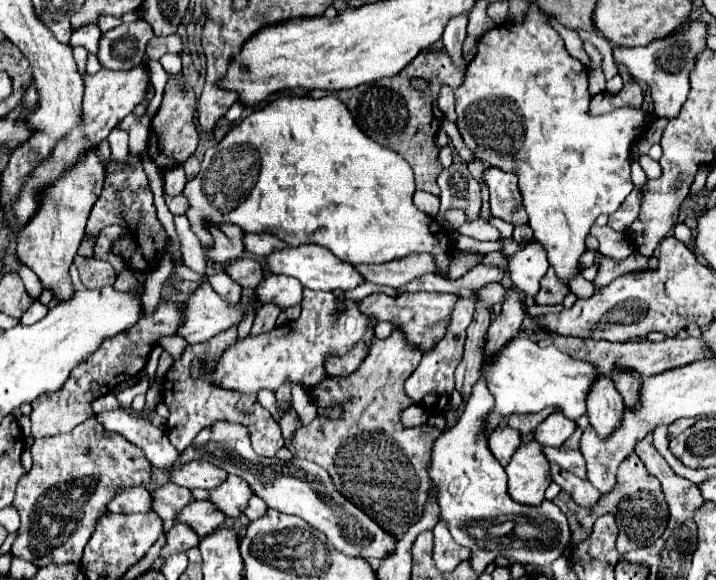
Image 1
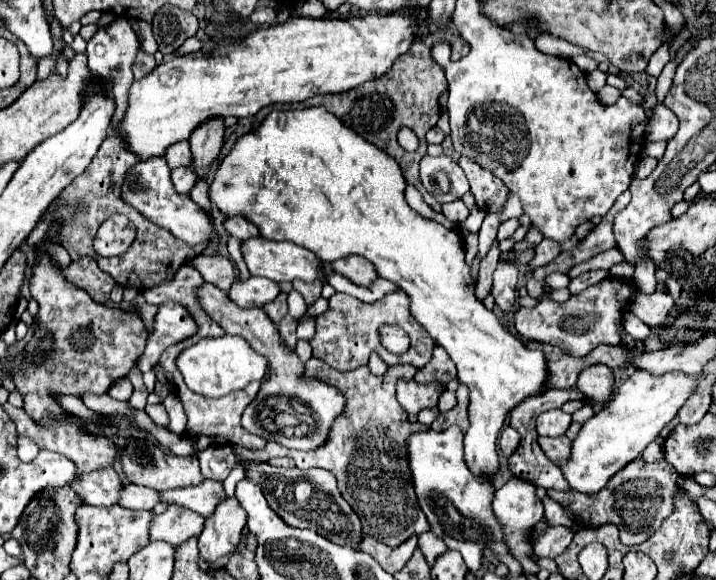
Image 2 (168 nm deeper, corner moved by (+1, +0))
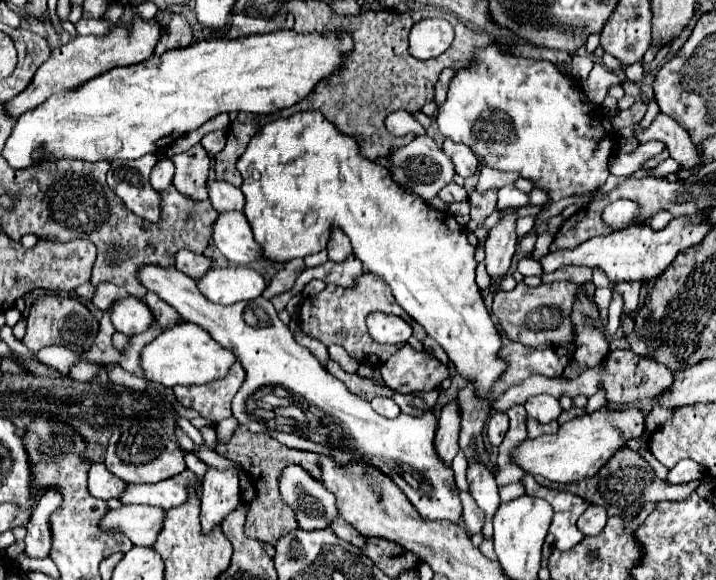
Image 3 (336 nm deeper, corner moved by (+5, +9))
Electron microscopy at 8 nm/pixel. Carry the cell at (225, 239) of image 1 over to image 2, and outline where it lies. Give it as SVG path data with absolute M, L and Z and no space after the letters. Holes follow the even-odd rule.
M152 157L152 161L136 163L134 169L126 173L120 191L122 191L122 201L134 207L148 221L154 221L158 227L170 231L176 239L188 245L198 245L200 241L214 245L216 229L212 219L188 195L174 193L174 187L170 185L170 167L164 157L158 157L158 159Z

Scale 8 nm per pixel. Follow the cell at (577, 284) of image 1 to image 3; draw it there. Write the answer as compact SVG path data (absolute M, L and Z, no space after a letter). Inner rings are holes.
M526 256L526 258L522 258L522 260L518 262L518 272L522 272L524 276L542 276L542 274L544 274L542 264L536 262L536 260L530 258L530 256Z

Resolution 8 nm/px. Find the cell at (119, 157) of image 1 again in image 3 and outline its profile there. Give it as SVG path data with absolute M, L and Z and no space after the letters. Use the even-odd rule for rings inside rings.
M82 18L82 20L76 24L76 28L78 28L78 34L106 36L106 34L110 34L110 32L116 28L116 24L112 24L112 22L104 20L104 18L100 18L100 20L84 20L84 18Z

